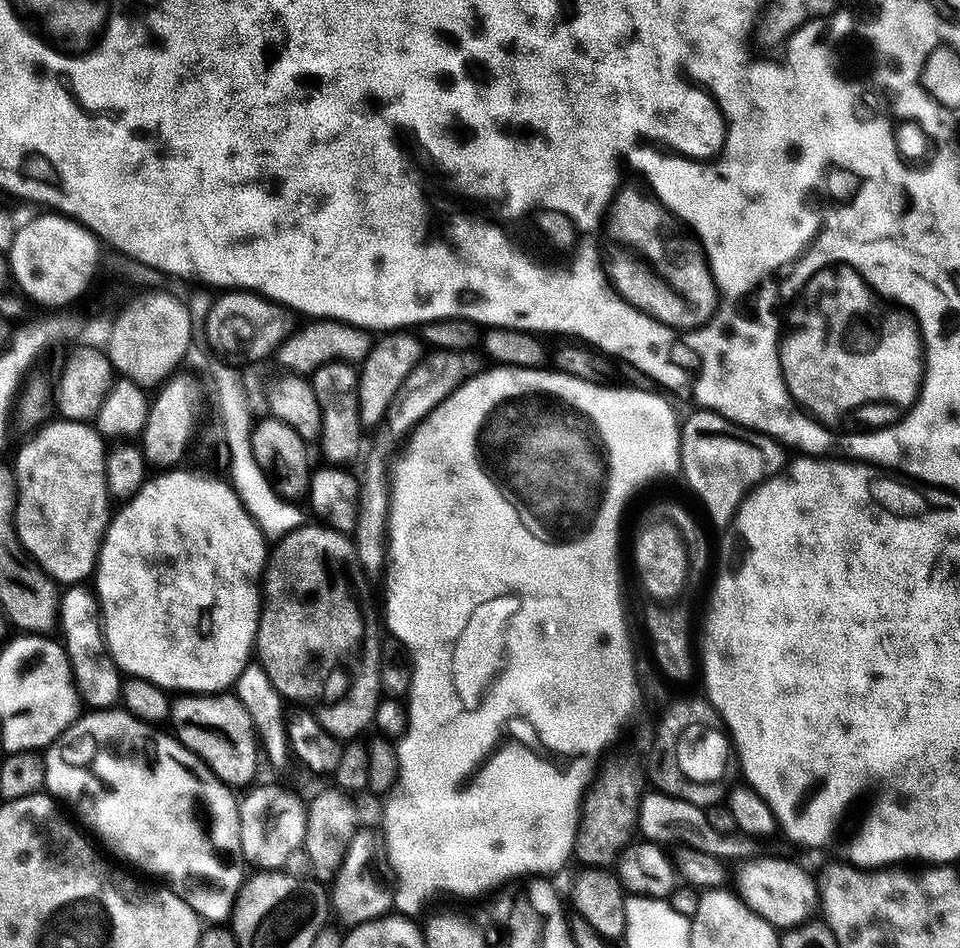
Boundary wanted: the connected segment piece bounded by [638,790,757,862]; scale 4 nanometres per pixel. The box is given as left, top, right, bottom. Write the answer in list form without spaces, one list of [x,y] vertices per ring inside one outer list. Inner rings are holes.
[[[659,790],[651,791],[645,791],[641,795],[638,814],[638,832],[645,841],[661,846],[674,844],[673,846],[681,848],[693,848],[701,851],[702,854],[714,855],[725,862],[732,862],[732,860],[743,862],[757,855],[757,841],[753,837],[714,830],[714,826],[710,826],[705,809],[682,798],[668,796]]]

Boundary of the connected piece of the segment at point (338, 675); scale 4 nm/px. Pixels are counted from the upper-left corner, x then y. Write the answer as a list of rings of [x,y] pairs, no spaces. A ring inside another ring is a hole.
[[[305,522],[300,527],[295,528],[294,531],[279,537],[271,549],[262,577],[262,603],[260,605],[260,621],[258,622],[258,630],[256,631],[255,659],[262,666],[262,670],[266,670],[270,682],[274,682],[278,694],[283,696],[285,701],[292,703],[293,700],[296,706],[311,712],[314,718],[318,718],[321,726],[341,742],[351,741],[353,738],[359,737],[356,736],[359,732],[364,732],[367,728],[370,728],[370,725],[376,719],[376,708],[382,699],[382,693],[380,691],[382,616],[378,611],[377,601],[376,604],[372,600],[366,601],[365,604],[360,601],[360,596],[364,596],[368,592],[368,578],[370,578],[369,573],[365,571],[363,565],[359,562],[353,537],[339,532],[336,528],[329,528],[323,522]]]

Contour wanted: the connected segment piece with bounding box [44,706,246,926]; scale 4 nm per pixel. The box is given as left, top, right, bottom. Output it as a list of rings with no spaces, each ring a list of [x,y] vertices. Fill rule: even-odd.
[[[120,706],[85,711],[83,715],[76,719],[75,722],[47,748],[46,755],[44,756],[44,761],[46,762],[46,782],[44,783],[44,787],[47,795],[55,798],[57,801],[63,802],[69,809],[72,807],[73,810],[84,819],[85,825],[83,824],[83,827],[87,829],[101,845],[104,843],[105,846],[109,848],[107,851],[111,853],[113,857],[121,856],[121,858],[125,860],[125,862],[123,861],[125,865],[133,864],[133,866],[128,866],[131,866],[133,869],[141,868],[142,871],[149,872],[152,876],[161,876],[161,878],[164,879],[161,881],[171,885],[174,891],[200,915],[201,921],[211,922],[213,925],[220,926],[231,917],[236,895],[240,892],[240,885],[243,884],[246,879],[246,871],[244,872],[244,868],[246,869],[246,861],[242,854],[242,838],[240,837],[240,806],[238,796],[233,789],[220,781],[185,744],[181,744],[175,735],[169,734],[167,731],[165,731],[166,733],[160,731],[164,730],[157,730],[153,725],[147,724],[145,720],[140,720],[134,714],[124,711],[123,707]]]

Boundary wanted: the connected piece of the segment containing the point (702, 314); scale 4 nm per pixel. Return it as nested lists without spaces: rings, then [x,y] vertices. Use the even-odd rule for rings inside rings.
[[[617,188],[608,206],[606,219],[602,224],[603,235],[608,235],[608,245],[605,248],[603,245],[602,248],[602,264],[606,269],[608,283],[630,306],[642,310],[647,316],[666,326],[701,328],[711,320],[721,297],[716,280],[704,258],[704,250],[651,191],[641,188]]]

